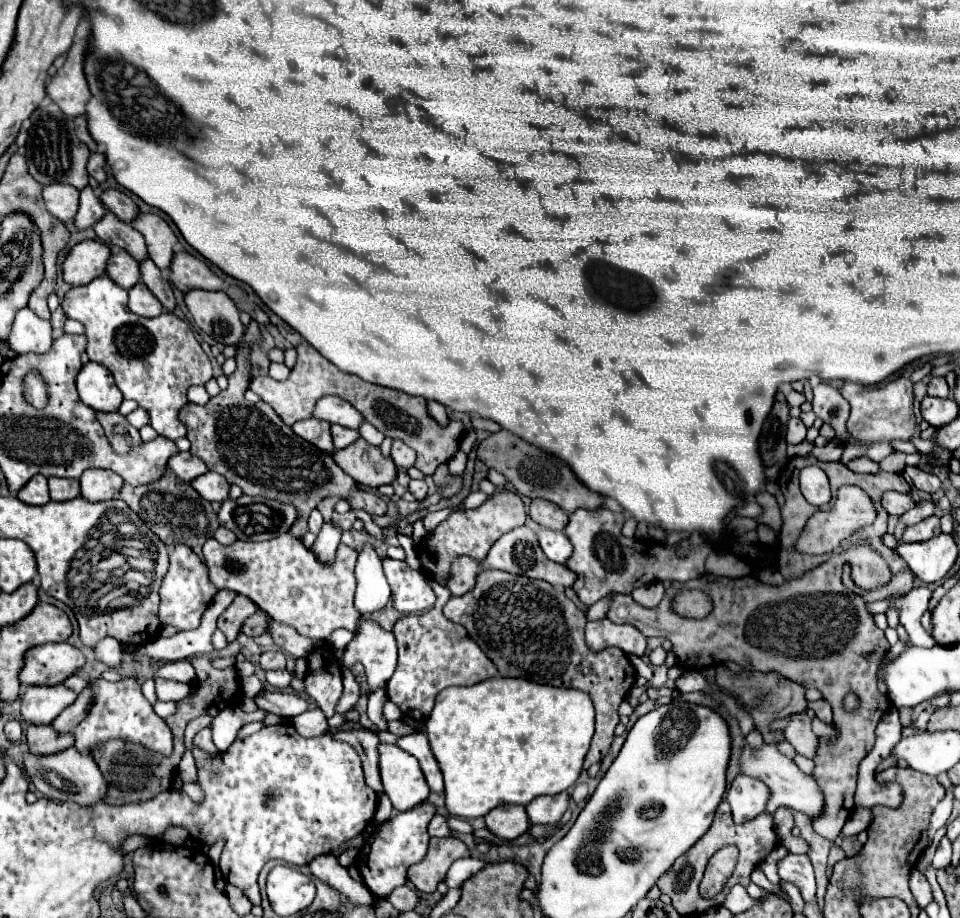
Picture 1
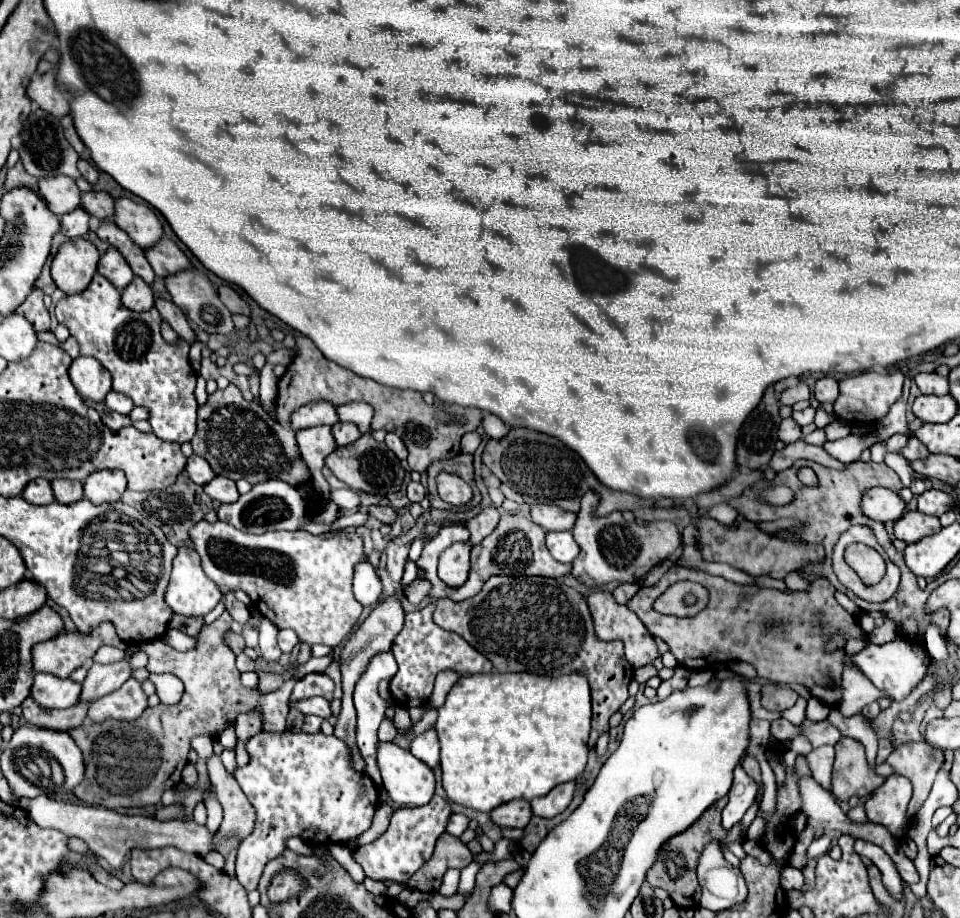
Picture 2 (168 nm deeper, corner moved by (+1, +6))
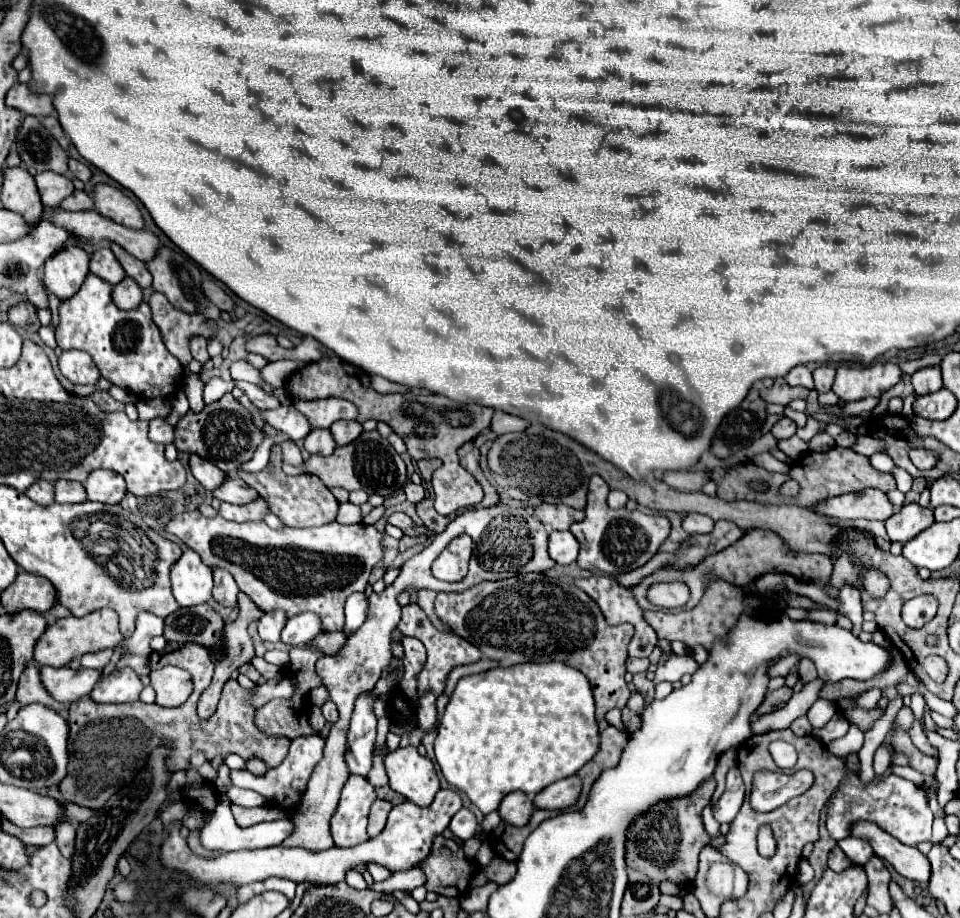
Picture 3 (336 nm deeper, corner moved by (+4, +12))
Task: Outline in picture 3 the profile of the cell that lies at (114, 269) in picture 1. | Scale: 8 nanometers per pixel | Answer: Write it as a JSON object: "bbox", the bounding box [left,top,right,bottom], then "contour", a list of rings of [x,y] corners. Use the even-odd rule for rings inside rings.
{"bbox":[90,248,126,286],"contour":[[[98,248],[94,254],[92,254],[92,260],[90,260],[90,272],[100,276],[102,280],[110,282],[112,286],[122,282],[126,278],[124,274],[124,268],[120,266],[120,262],[116,260],[116,256],[112,254],[110,248]]]}

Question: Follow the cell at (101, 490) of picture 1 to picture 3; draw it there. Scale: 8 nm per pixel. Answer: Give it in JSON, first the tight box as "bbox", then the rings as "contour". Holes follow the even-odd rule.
{"bbox":[84,470,126,504],"contour":[[[96,470],[88,476],[84,482],[88,500],[96,502],[108,502],[108,504],[120,504],[120,500],[126,494],[126,484],[124,478],[118,472],[112,470]]]}

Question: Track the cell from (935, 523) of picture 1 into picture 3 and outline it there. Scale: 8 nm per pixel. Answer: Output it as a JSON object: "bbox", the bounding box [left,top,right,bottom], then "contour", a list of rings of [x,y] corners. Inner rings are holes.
{"bbox":[886,504,934,542],"contour":[[[904,504],[894,516],[888,518],[886,532],[892,542],[908,542],[932,524],[934,514],[930,508],[922,508],[920,504]]]}

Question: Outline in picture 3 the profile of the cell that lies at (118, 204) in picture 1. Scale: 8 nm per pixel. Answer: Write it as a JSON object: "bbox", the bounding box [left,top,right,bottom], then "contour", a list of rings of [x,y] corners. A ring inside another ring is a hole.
{"bbox":[60,190,94,210],"contour":[[[74,190],[74,194],[68,196],[60,204],[60,208],[64,208],[64,210],[92,210],[94,208],[94,200],[84,190]]]}

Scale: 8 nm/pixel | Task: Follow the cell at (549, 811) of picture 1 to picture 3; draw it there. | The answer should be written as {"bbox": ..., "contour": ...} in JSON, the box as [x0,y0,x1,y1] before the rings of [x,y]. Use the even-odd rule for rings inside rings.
{"bbox":[534,776,582,810],"contour":[[[568,776],[564,780],[558,780],[558,782],[550,784],[542,792],[538,792],[534,796],[534,806],[542,808],[542,810],[564,810],[578,800],[580,790],[582,790],[580,778],[578,776]]]}

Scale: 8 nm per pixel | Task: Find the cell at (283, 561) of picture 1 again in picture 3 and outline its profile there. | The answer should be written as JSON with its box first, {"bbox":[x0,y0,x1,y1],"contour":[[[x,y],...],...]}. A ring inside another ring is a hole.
{"bbox":[166,510,382,632],"contour":[[[198,510],[184,512],[166,524],[166,530],[178,536],[188,548],[196,550],[208,568],[228,570],[240,590],[248,594],[262,612],[284,610],[286,618],[302,612],[314,612],[322,620],[324,632],[340,632],[344,628],[344,602],[352,592],[364,592],[370,570],[382,560],[382,534],[368,524],[342,526],[330,522],[316,528],[284,528],[274,530],[266,522],[232,522],[222,516],[206,518]]]}

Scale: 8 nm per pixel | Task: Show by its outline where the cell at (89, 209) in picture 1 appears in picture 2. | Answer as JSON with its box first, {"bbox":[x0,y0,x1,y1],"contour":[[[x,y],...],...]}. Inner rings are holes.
{"bbox":[61,208,89,238],"contour":[[[77,208],[69,214],[63,214],[61,216],[61,232],[67,236],[67,238],[79,238],[83,236],[87,230],[89,230],[89,214],[83,210],[83,208]]]}

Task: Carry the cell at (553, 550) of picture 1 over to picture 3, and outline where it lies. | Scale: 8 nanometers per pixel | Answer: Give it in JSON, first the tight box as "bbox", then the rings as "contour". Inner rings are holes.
{"bbox":[548,530,578,564],"contour":[[[552,530],[548,540],[548,552],[558,564],[572,564],[578,556],[578,540],[570,530]]]}

